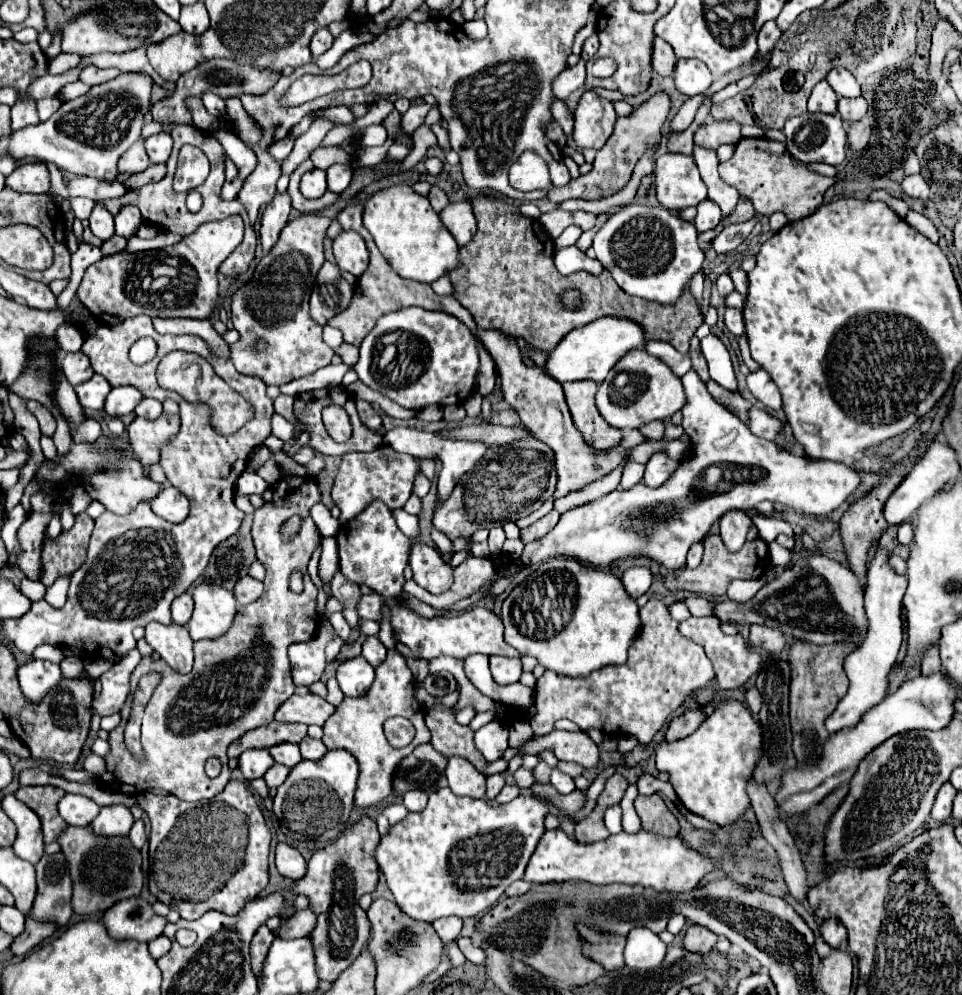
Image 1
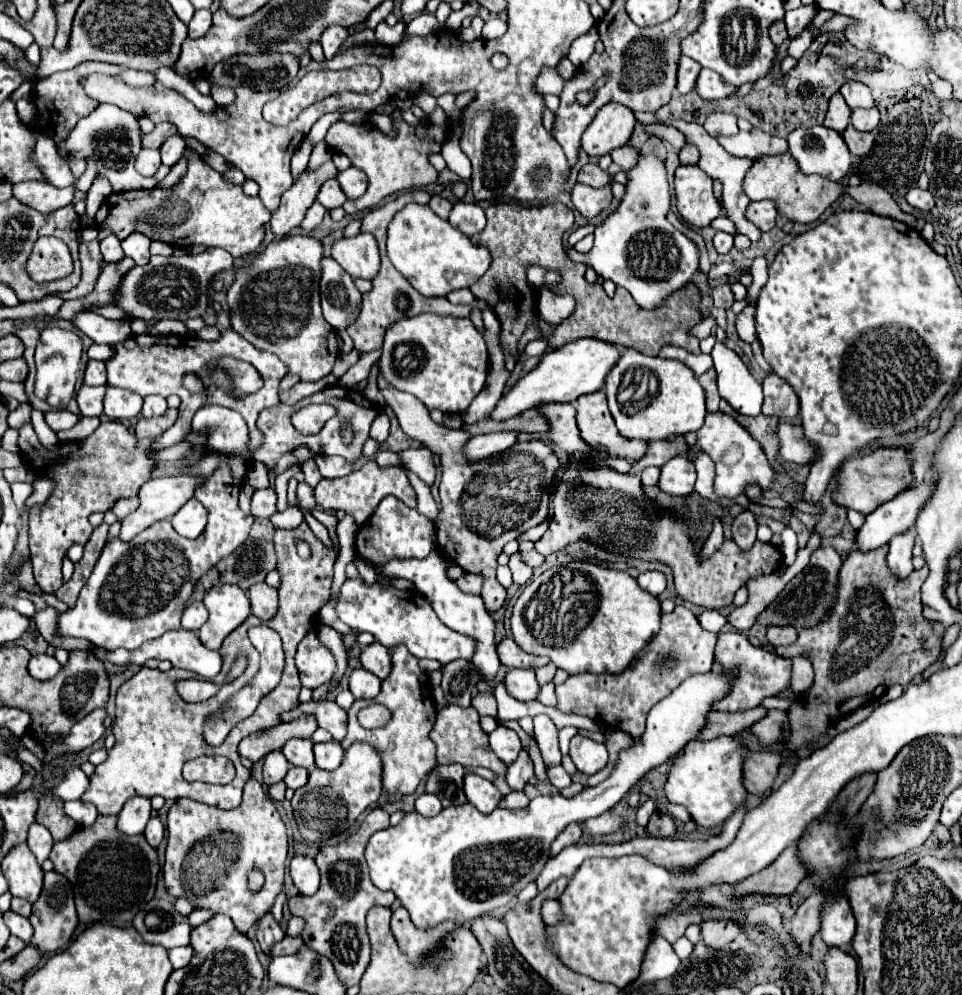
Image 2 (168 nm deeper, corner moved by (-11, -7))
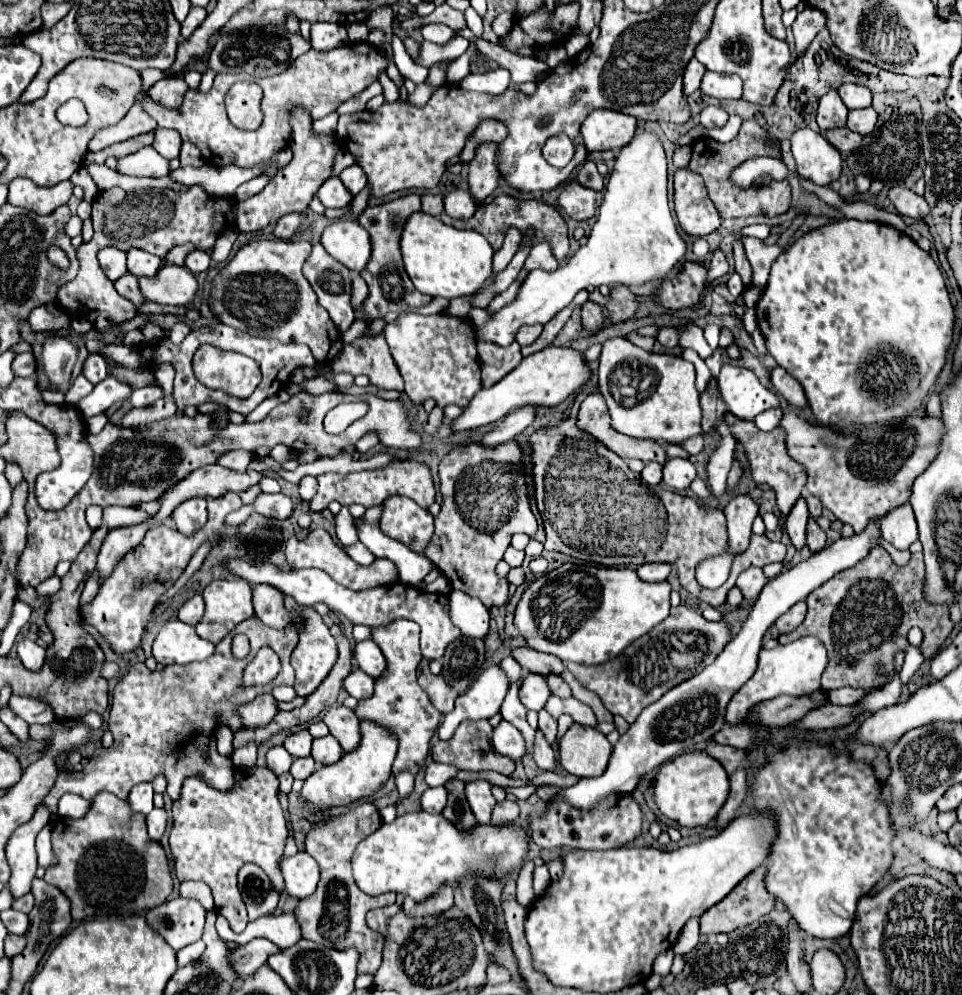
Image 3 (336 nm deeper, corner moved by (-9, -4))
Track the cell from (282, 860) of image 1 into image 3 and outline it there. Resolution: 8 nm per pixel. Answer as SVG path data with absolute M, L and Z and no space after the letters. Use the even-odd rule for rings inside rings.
M297 852L295 856L283 860L281 872L285 878L285 892L293 898L307 898L315 892L319 882L319 866L307 852Z

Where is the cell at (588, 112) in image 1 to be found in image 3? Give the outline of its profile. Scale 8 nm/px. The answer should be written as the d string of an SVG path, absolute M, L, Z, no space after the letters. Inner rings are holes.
M595 110L581 126L587 152L621 150L635 136L635 116L617 110Z

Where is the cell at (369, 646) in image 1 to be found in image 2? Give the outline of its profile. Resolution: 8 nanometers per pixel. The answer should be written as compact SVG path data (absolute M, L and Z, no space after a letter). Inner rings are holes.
M377 641L361 651L359 661L367 671L377 675L379 679L385 679L391 673L391 653Z

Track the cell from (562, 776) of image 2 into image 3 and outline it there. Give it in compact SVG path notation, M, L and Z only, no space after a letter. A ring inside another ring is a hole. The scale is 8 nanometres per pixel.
M537 730L537 738L535 738L535 752L533 752L533 758L537 762L537 766L541 770L549 770L553 772L557 768L557 758L555 758L555 752L553 748L545 742L543 734Z

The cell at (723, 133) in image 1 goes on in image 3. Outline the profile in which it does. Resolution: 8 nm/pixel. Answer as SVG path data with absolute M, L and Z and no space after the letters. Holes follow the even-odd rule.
M707 106L701 112L701 126L705 128L723 128L729 120L729 114L719 106Z

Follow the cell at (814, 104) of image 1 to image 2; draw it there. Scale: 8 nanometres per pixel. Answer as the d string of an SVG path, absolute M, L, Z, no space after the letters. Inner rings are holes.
M835 93L829 101L829 111L825 115L825 127L833 129L833 131L839 131L843 133L845 127L849 125L849 115L851 115L851 109L847 107L847 103L843 103L843 95Z

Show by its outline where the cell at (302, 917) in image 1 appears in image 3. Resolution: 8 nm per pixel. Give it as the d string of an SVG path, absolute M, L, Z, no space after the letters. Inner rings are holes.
M255 938L245 946L237 946L231 954L233 960L233 968L237 968L239 976L247 976L253 974L255 970L259 970L267 958L271 954L277 954L277 944L273 944L271 940L265 938Z

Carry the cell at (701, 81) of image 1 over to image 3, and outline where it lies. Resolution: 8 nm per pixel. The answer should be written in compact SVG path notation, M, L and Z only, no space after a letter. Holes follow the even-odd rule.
M705 72L701 80L701 90L707 96L729 100L729 98L741 98L743 94L743 80L737 74L717 74L717 72Z

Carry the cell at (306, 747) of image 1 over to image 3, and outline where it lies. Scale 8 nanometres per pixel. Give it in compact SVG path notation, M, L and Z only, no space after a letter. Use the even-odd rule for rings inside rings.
M329 734L325 738L315 738L313 740L313 750L311 750L311 758L325 766L325 764L335 764L339 762L339 758L343 756L343 750L339 746L339 742Z

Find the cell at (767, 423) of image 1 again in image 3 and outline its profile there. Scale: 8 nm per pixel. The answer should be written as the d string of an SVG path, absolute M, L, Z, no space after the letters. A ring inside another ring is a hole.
M787 412L781 418L781 428L787 432L789 456L807 470L805 488L817 496L835 518L851 524L855 532L861 532L871 518L883 516L909 500L913 480L937 454L943 422L929 416L909 416L897 422L875 424L867 430L853 430L853 436L837 432L835 438L835 430L809 424L795 412Z

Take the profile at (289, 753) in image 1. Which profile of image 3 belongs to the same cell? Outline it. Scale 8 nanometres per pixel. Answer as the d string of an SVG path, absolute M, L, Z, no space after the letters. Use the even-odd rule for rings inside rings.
M301 728L299 732L295 732L295 734L289 734L287 738L285 738L285 750L293 756L293 758L305 758L305 756L309 756L309 752L311 752L311 734L307 732L307 728Z

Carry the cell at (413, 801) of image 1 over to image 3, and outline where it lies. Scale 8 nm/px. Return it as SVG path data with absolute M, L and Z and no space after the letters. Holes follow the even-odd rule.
M437 786L437 788L427 788L423 794L421 794L421 808L425 812L441 812L447 804L447 792L443 786Z

